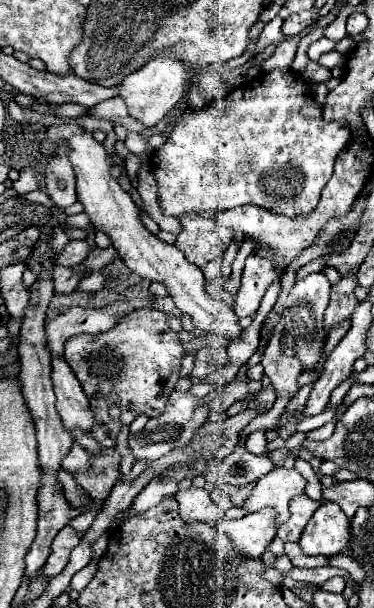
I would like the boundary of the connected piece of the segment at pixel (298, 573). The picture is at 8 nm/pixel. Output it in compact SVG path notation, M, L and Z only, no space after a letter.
M331 566L317 567L317 568L300 568L293 567L289 572L283 574L283 577L290 577L293 580L306 582L316 587L321 587L327 580L335 577L348 577L346 570L334 568Z

